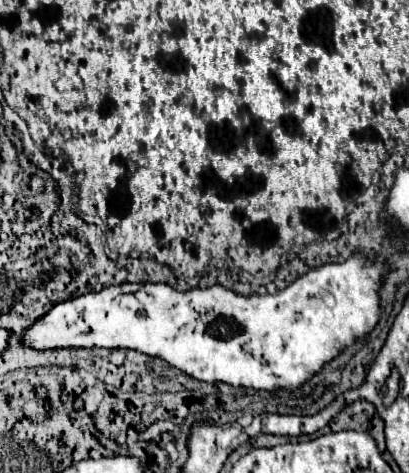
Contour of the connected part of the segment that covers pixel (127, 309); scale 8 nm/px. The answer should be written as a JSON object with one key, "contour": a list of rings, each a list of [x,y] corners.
{"contour":[[[353,255],[351,259],[347,259],[345,263],[329,263],[323,265],[319,269],[309,271],[307,275],[299,277],[297,281],[293,281],[291,285],[287,285],[283,291],[277,291],[275,295],[251,295],[251,297],[243,297],[237,295],[221,285],[213,285],[207,289],[191,289],[191,291],[175,291],[169,285],[153,285],[153,283],[123,283],[123,285],[113,285],[113,287],[105,287],[101,291],[93,291],[93,293],[85,293],[61,303],[55,303],[45,315],[41,315],[39,319],[35,319],[35,323],[31,323],[23,337],[21,343],[23,347],[29,349],[37,349],[37,351],[45,351],[45,349],[61,349],[61,347],[125,347],[125,349],[137,349],[141,353],[147,353],[151,357],[161,357],[165,359],[169,365],[181,369],[183,373],[195,377],[195,379],[203,379],[203,381],[223,381],[229,383],[233,387],[253,387],[253,389],[265,389],[265,391],[273,391],[273,389],[295,389],[299,385],[303,385],[313,373],[317,373],[323,363],[331,361],[343,347],[351,345],[355,341],[355,337],[361,337],[365,333],[369,333],[379,319],[379,297],[377,297],[377,287],[379,287],[379,277],[385,275],[385,265],[383,263],[371,263],[369,259],[365,259],[363,255]]]}

